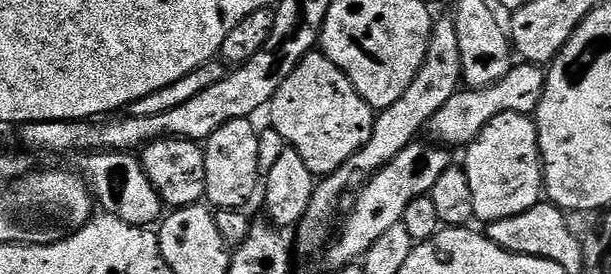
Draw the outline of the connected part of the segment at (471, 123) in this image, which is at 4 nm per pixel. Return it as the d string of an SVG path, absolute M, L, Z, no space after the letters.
M522 61L520 64L513 65L507 76L503 76L501 80L487 88L478 90L462 88L455 96L451 96L451 100L447 100L447 104L443 104L443 108L439 108L439 112L431 116L427 125L427 134L429 132L433 137L430 139L442 147L465 148L477 139L479 132L483 132L483 128L495 116L507 112L536 115L539 100L545 91L545 75L546 71L540 65Z

